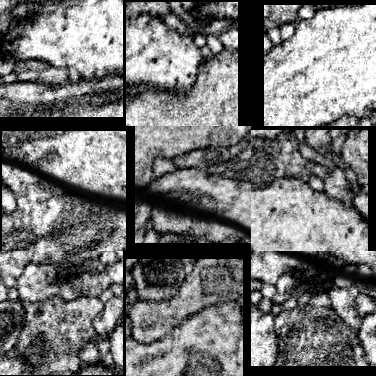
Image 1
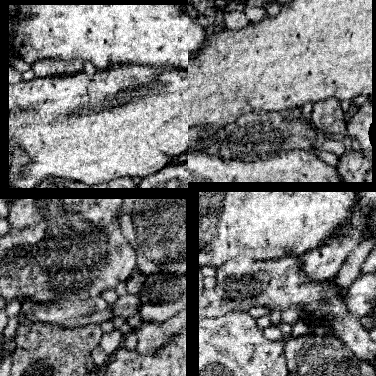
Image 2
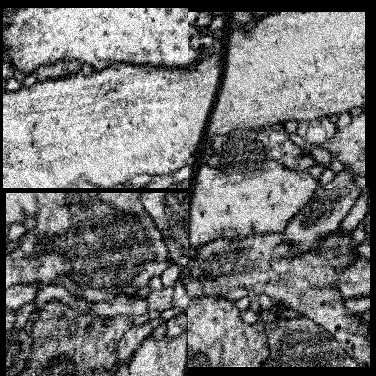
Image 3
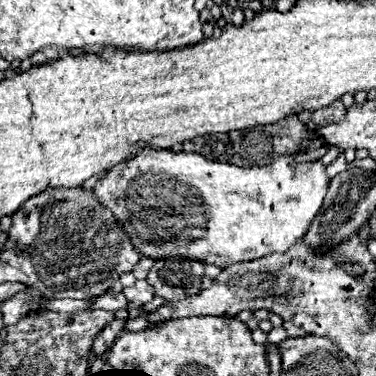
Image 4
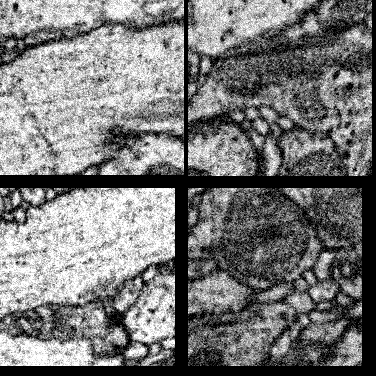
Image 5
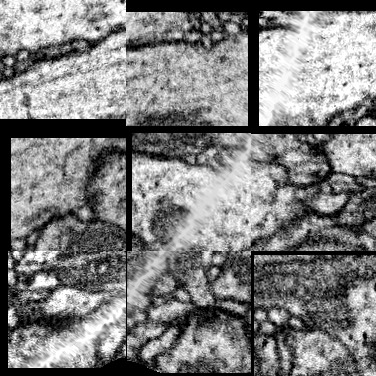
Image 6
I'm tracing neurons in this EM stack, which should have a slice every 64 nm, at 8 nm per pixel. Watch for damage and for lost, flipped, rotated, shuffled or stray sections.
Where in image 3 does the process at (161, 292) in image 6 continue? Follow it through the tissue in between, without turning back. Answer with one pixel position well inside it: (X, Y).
(157, 301)

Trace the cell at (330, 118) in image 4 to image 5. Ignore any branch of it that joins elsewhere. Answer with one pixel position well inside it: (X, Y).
(128, 294)

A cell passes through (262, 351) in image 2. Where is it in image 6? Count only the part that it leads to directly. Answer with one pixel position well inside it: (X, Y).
(215, 363)

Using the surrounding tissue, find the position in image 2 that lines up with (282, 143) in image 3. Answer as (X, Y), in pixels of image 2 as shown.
(295, 130)

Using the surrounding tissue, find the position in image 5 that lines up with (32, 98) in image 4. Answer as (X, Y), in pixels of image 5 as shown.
(23, 85)

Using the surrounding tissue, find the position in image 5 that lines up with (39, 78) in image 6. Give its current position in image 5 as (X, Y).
(32, 64)

